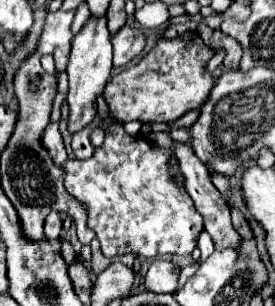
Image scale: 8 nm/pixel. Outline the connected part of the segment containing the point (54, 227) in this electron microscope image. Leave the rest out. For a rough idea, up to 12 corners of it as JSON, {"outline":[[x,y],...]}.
{"outline":[[51,211],[45,219],[45,239],[61,237],[61,215]]}

